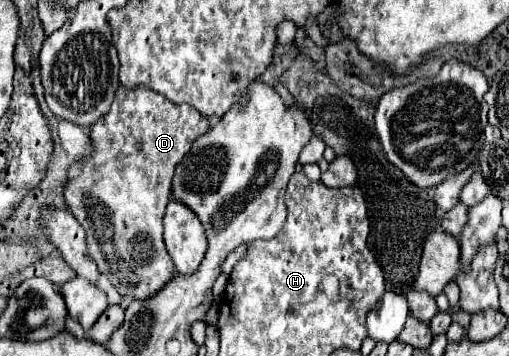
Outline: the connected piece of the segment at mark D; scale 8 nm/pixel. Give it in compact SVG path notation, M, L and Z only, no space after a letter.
M137 86L127 90L117 88L111 110L99 118L89 130L91 152L81 158L79 174L71 176L63 186L63 196L69 212L85 228L87 254L95 258L99 272L105 274L121 296L133 300L151 298L161 286L173 278L175 266L165 250L163 242L163 214L171 194L171 180L175 166L191 150L197 138L211 130L211 120L191 106L179 106L165 96Z

